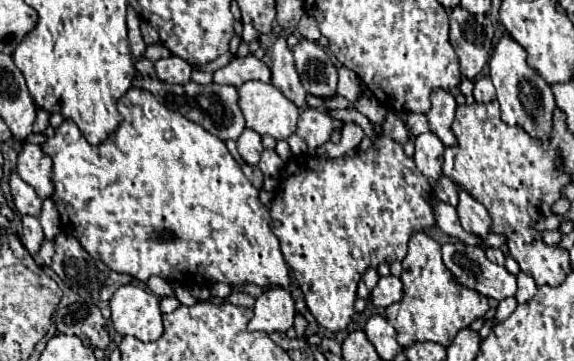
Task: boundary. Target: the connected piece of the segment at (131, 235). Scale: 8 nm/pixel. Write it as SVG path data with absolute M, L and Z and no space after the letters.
M131 88L121 96L117 100L117 112L123 116L121 124L97 146L85 140L73 120L63 120L61 126L55 128L55 134L41 144L43 152L53 160L51 200L61 216L63 232L77 238L81 248L105 262L105 266L129 274L135 280L147 282L151 276L159 276L183 286L227 282L235 288L245 284L277 284L291 290L297 310L301 312L305 300L301 290L291 286L289 266L271 230L273 220L269 208L259 200L259 188L249 182L225 144L141 88Z

